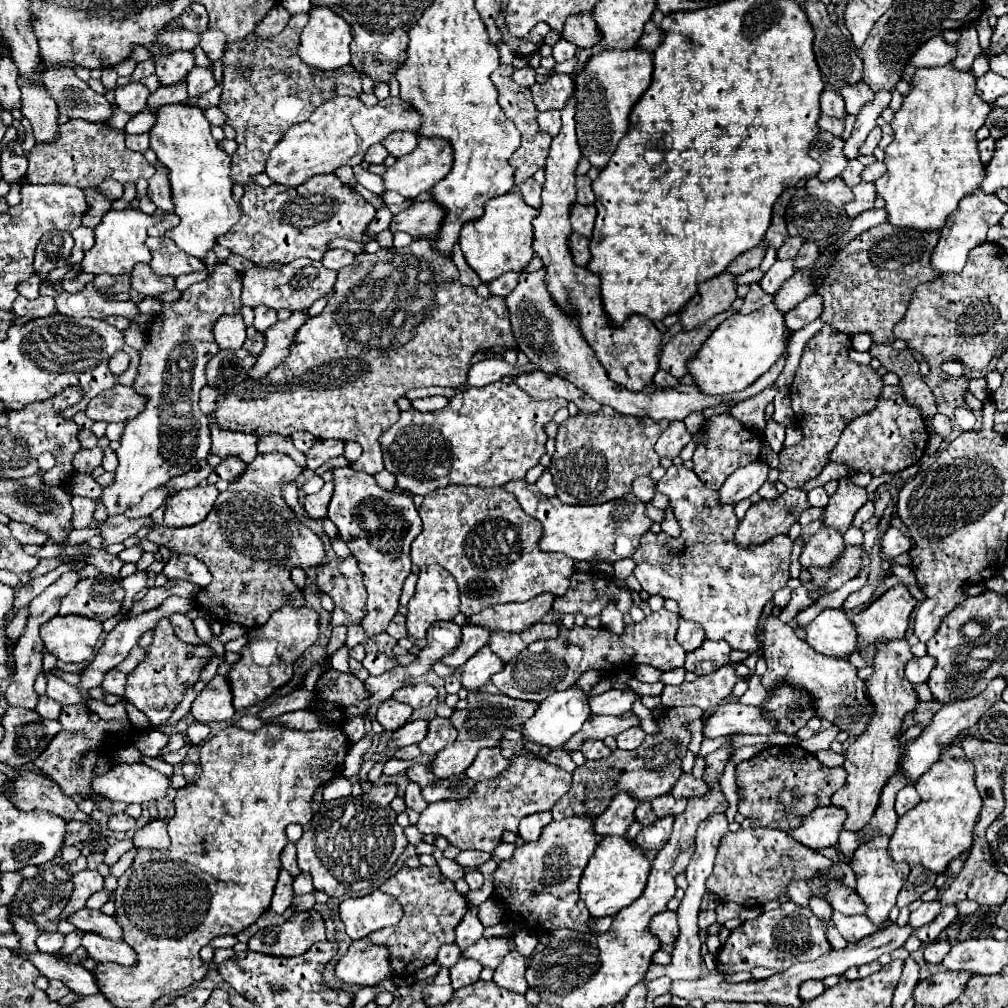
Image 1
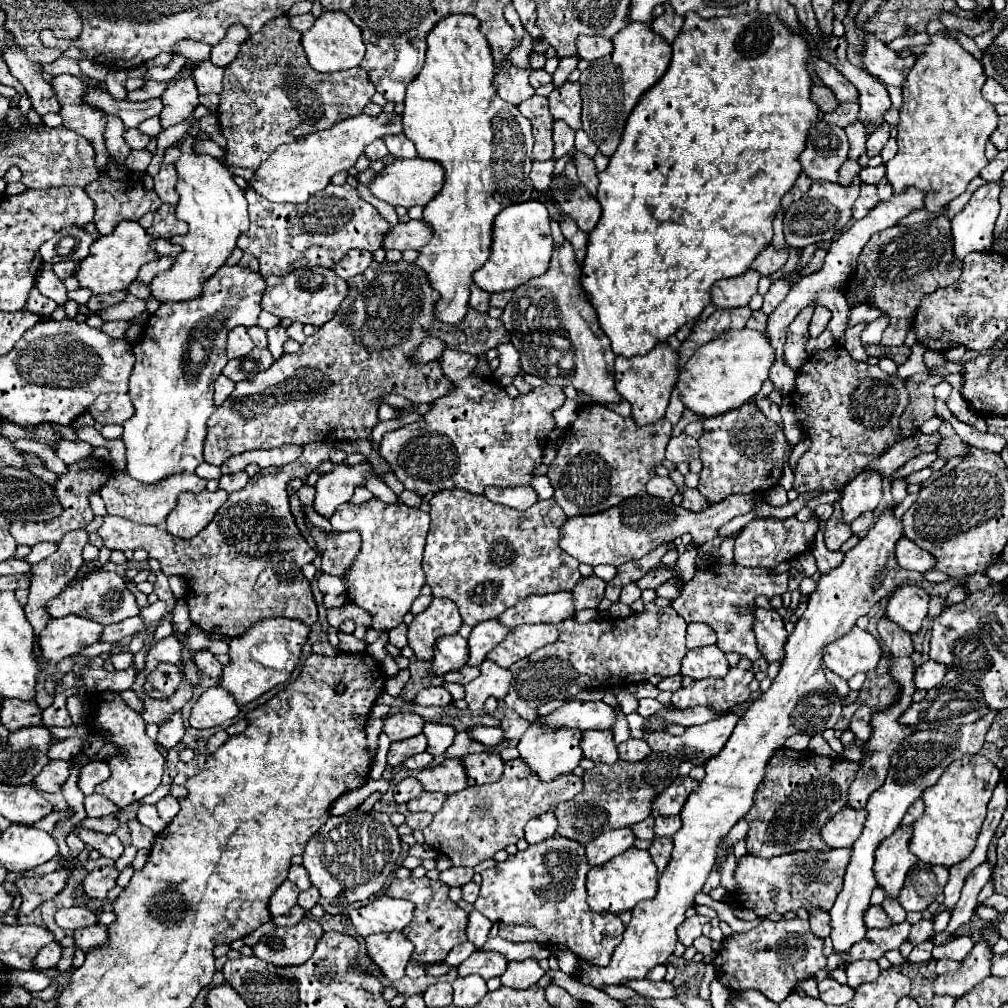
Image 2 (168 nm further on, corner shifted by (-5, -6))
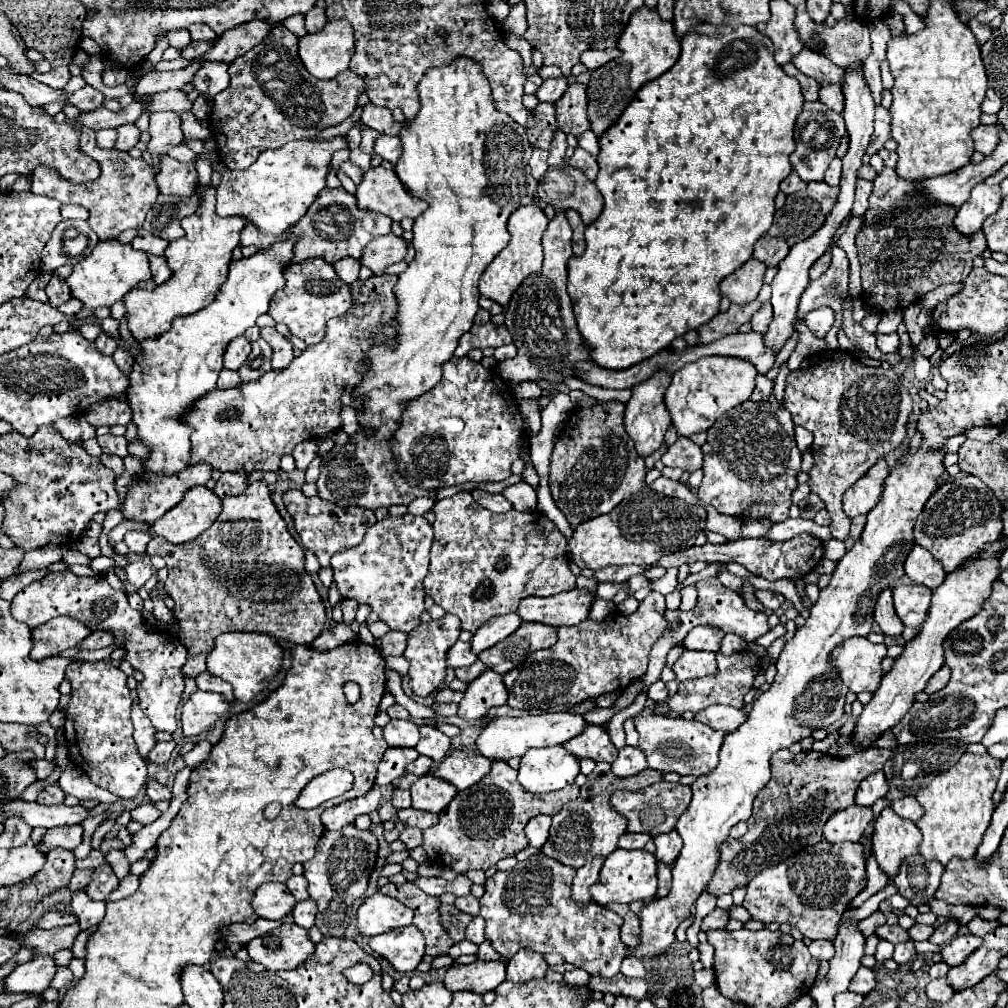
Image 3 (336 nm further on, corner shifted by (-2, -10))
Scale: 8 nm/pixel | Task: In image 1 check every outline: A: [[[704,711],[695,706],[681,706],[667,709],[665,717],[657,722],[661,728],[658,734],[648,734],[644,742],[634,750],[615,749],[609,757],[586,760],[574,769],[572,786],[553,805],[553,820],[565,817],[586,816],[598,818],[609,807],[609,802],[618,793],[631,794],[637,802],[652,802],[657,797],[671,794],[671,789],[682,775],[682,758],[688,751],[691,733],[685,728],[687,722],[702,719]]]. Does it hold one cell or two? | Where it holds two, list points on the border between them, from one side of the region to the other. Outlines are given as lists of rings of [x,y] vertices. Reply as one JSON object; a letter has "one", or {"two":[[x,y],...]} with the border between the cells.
{"A":"one"}

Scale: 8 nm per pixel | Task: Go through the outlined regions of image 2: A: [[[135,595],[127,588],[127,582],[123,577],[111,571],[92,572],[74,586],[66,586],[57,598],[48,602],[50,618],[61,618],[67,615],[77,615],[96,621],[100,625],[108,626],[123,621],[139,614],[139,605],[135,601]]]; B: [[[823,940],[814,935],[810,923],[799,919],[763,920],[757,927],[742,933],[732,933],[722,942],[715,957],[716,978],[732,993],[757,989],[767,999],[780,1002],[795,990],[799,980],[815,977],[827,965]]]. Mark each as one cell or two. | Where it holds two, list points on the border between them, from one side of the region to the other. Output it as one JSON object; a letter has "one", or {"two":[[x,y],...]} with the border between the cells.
{"A":"one","B":"one"}

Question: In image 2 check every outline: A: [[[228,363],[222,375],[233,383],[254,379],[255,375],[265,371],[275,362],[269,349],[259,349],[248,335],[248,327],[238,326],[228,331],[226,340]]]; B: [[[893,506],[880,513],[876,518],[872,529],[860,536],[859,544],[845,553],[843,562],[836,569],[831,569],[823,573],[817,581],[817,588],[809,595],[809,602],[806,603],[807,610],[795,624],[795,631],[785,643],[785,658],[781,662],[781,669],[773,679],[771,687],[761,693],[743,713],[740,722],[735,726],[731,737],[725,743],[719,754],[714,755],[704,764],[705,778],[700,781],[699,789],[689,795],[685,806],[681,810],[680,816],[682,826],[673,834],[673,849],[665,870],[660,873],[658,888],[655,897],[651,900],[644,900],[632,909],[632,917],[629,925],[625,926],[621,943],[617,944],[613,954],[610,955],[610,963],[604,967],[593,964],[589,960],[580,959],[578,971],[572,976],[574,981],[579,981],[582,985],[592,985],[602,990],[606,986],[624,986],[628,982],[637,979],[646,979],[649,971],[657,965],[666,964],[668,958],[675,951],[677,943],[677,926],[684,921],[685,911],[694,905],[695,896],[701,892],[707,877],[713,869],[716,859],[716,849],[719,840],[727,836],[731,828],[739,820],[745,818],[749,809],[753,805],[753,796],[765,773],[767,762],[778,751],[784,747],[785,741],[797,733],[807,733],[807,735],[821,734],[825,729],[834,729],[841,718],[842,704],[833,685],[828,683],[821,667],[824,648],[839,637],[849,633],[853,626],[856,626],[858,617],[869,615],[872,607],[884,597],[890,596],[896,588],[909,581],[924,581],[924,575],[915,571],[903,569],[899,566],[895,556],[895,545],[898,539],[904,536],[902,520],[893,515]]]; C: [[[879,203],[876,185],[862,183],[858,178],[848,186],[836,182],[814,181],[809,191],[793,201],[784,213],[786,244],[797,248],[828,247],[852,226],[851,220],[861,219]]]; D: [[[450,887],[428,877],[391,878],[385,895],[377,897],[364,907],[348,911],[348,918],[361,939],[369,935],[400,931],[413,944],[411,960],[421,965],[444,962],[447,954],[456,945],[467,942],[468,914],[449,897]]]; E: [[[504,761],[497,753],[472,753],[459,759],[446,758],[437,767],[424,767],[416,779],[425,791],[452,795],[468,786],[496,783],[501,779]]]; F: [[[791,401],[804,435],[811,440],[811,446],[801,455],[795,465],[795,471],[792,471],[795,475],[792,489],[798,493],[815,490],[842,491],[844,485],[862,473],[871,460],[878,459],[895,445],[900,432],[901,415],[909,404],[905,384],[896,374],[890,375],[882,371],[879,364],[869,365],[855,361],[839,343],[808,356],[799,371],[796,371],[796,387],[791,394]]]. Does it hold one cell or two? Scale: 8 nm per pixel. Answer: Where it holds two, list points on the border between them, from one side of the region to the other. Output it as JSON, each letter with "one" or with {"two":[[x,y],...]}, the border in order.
{"A":{"two":[[255,347],[243,356],[228,360]]},"B":"one","C":{"two":[[860,182],[858,196],[851,207],[851,215],[854,219]]},"D":{"two":[[385,895],[405,898],[414,905],[412,918],[402,931]]},"E":{"two":[[460,757],[466,768],[466,783],[468,785]]},"F":"one"}

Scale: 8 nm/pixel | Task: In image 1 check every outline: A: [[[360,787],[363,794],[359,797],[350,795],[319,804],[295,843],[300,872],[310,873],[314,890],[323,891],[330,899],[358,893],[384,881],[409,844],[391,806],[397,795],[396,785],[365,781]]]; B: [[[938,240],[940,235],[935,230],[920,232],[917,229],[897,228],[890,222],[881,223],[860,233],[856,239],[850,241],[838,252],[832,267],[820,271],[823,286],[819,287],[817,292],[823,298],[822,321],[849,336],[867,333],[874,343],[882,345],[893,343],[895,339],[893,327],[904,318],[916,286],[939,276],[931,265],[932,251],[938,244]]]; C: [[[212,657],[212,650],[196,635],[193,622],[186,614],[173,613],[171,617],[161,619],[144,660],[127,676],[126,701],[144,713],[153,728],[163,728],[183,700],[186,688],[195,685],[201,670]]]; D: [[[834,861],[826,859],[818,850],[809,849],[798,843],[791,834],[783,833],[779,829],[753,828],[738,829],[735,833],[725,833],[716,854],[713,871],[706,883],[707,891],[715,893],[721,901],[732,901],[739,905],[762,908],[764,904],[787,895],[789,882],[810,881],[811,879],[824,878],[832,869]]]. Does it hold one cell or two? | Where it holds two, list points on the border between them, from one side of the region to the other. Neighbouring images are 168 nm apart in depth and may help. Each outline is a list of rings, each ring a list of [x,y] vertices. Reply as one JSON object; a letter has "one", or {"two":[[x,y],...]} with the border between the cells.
{"A":"one","B":"one","C":{"two":[[169,618],[171,627],[180,639],[189,644],[203,644]]},"D":"one"}

